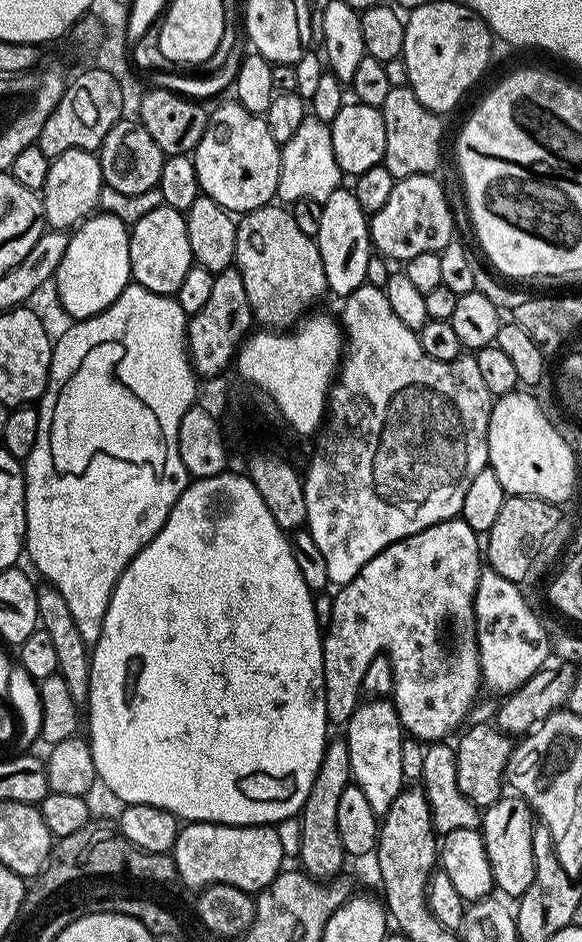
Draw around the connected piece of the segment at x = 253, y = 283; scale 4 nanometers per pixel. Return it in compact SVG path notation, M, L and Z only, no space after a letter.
M275 203L266 204L239 217L234 266L242 274L255 323L268 330L288 330L320 295L328 292L328 283L315 239L298 228L287 207L276 207Z

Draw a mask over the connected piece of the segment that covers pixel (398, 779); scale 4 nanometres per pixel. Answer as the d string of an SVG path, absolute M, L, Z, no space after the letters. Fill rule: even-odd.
M368 698L357 703L346 725L346 739L350 750L350 770L355 787L366 794L370 810L383 818L394 798L406 787L404 781L404 740L406 733L400 725L397 705L388 698ZM365 703L365 704L364 704ZM392 703L392 704L391 704Z

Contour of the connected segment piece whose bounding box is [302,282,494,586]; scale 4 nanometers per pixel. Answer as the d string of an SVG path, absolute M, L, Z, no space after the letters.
M366 282L349 296L343 297L342 304L344 304L344 313L339 313L338 320L346 337L346 347L342 353L332 391L328 393L328 407L322 431L315 437L316 453L308 464L308 473L305 471L302 476L308 515L306 530L314 538L318 550L322 550L326 558L328 579L336 586L343 586L352 581L358 574L358 570L362 570L362 566L366 566L370 558L386 550L386 546L407 536L418 534L423 528L460 516L460 507L467 491L470 490L470 483L478 474L478 470L489 467L488 423L494 403L490 390L486 390L486 385L482 383L482 373L478 371L475 355L462 354L451 363L430 358L420 349L419 335L402 326L402 321L398 319L398 314L394 314L394 310L390 307L390 298L386 298L383 288L376 288Z

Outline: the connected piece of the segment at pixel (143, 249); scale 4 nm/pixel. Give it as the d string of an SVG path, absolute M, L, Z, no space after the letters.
M166 203L152 208L131 225L128 234L130 270L132 280L146 290L163 296L175 296L178 286L186 279L186 270L194 263L190 250L190 237L186 235L184 213Z

